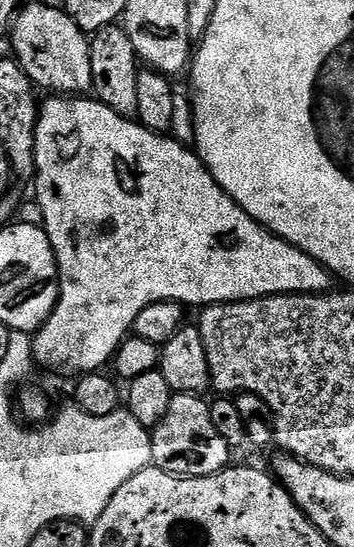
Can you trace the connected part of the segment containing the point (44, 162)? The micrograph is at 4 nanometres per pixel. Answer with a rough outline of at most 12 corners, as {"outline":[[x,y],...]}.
{"outline":[[96,98],[36,126],[58,301],[34,363],[149,304],[331,291],[193,147]]}

